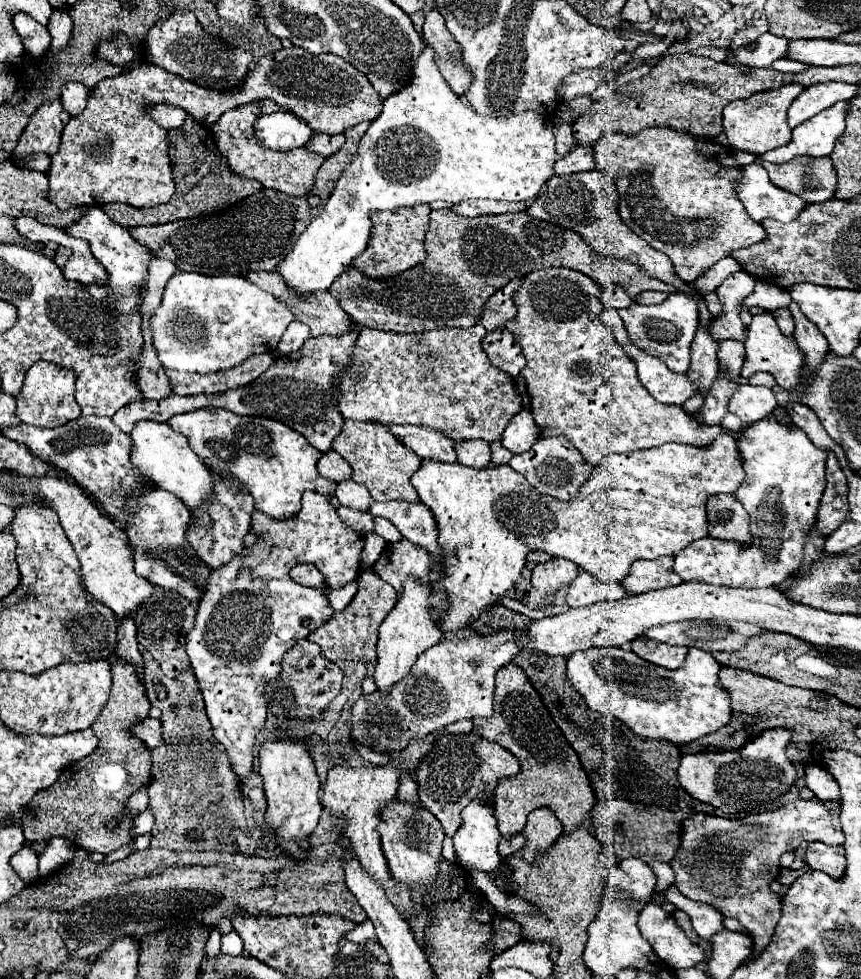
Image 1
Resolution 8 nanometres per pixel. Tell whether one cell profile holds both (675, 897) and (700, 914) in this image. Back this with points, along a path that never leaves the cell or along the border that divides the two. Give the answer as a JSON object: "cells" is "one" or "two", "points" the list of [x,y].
{"cells":"one","points":[[688,904]]}

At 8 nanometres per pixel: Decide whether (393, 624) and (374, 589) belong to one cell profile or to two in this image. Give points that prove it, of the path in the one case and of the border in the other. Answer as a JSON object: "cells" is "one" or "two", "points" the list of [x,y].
{"cells":"two","points":[[376,661],[378,631],[387,614],[390,614],[391,610],[395,607],[398,593]]}

